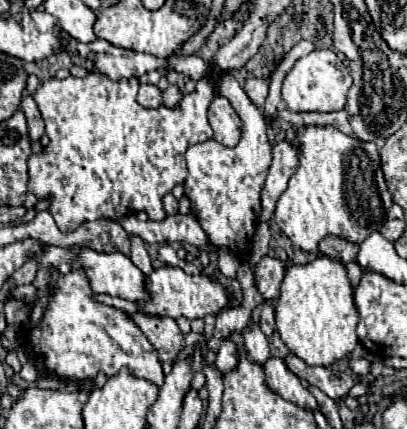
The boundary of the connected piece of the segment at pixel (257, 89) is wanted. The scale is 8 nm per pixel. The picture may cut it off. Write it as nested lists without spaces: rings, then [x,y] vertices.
[[[282,53],[282,55],[278,57],[278,61],[274,63],[272,71],[270,71],[266,77],[260,77],[260,79],[254,79],[254,77],[252,77],[252,79],[248,79],[248,81],[246,81],[244,91],[246,91],[246,95],[252,99],[252,103],[254,103],[256,107],[260,107],[260,109],[262,109],[262,105],[264,105],[264,101],[266,101],[266,97],[268,97],[268,87],[270,87],[272,73],[276,71],[278,63],[280,63],[284,57],[286,57],[286,53]]]

